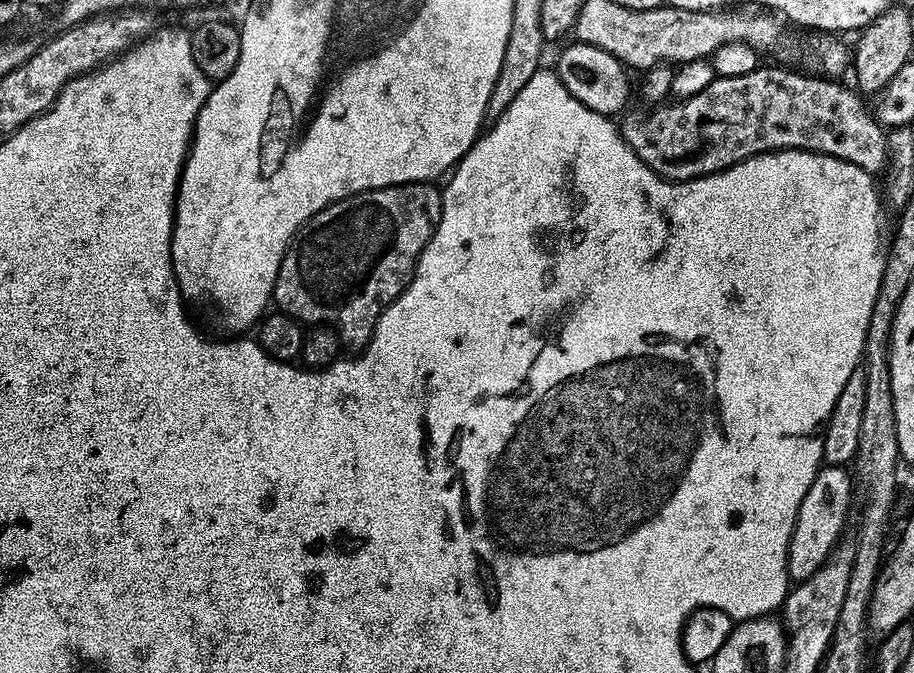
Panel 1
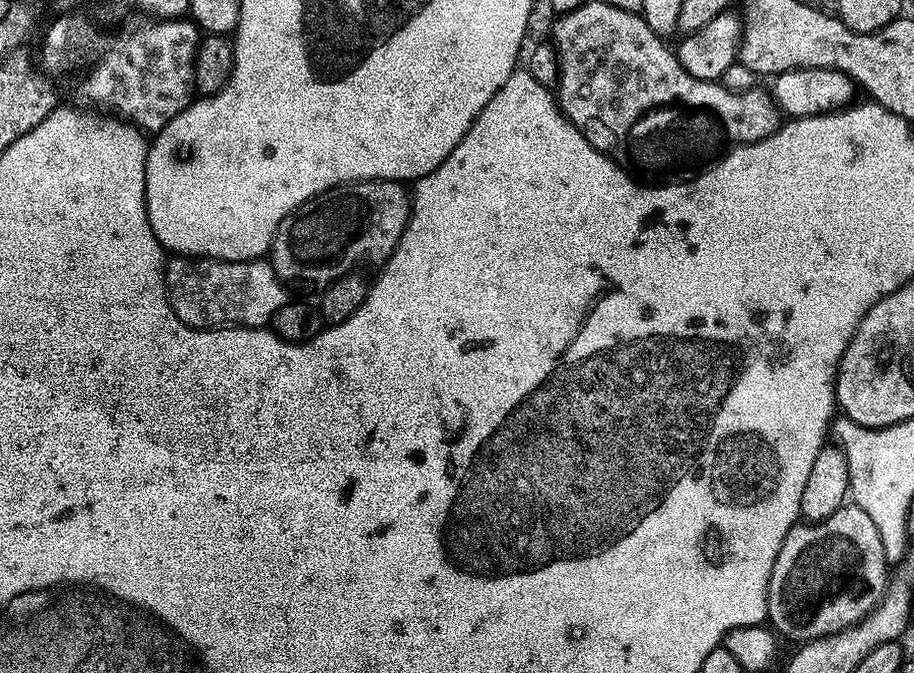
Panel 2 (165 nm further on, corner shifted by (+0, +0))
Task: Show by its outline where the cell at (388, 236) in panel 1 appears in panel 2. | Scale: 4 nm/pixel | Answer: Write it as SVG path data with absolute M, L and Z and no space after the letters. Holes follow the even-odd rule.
M358 180L307 200L278 226L270 263L289 289L323 290L340 276L357 271L356 264L383 265L400 244L412 218L412 197L398 180Z

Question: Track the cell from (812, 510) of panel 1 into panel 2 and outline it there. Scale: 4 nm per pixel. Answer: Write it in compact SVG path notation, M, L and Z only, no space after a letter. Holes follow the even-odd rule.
M846 502L830 518L797 522L786 534L778 558L774 558L774 570L768 583L767 623L781 637L795 642L817 640L830 634L838 634L866 618L878 606L890 579L890 561L886 558L878 526L870 514L854 502Z

